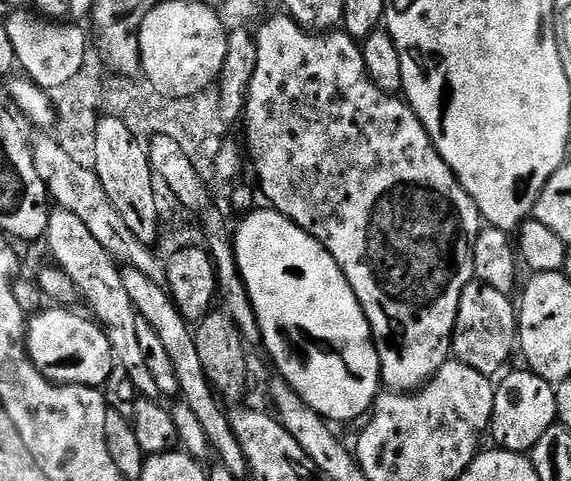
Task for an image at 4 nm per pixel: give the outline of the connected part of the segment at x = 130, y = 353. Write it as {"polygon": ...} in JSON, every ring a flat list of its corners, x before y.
{"polygon":[[53,207,48,213,48,234,46,245,52,251,55,267,61,268,74,282,76,291,88,302,91,315,102,325,112,343,112,351,119,363,130,374,137,393,144,398,160,396,158,386,154,382,154,374,146,366,146,354,142,354,142,345,138,343,138,326,140,320,136,315,134,302,130,302,130,294,126,294,124,273,118,267,112,255,98,243,98,238,90,234,90,226,78,218,78,214,70,214,70,210]]}

